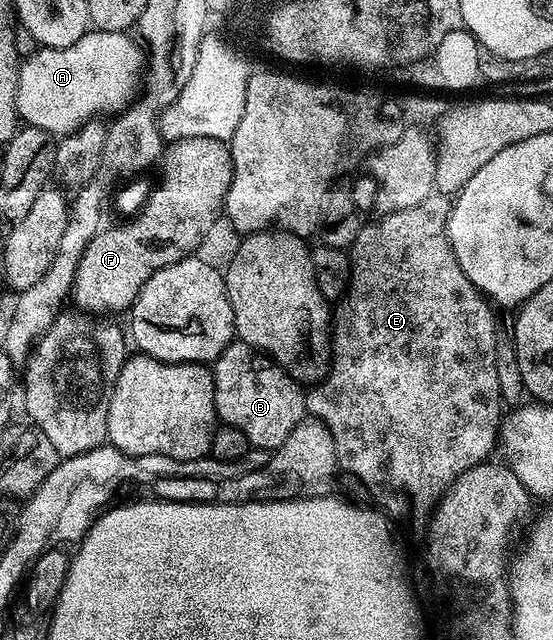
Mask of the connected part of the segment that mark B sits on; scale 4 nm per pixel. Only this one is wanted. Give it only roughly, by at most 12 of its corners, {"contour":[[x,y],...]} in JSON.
{"contour":[[239,339],[211,366],[216,416],[275,451],[305,390]]}

